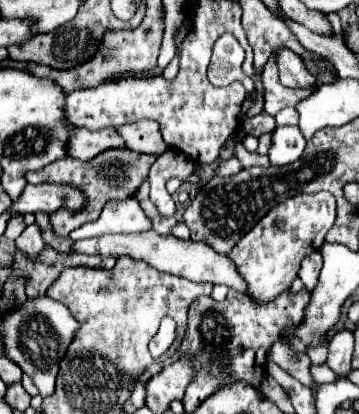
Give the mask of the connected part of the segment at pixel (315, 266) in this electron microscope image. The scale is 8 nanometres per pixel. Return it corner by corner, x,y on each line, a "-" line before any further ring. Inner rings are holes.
313,251
309,257
305,257
305,261
301,261
301,269
299,269
299,279
309,291
317,287
319,271
321,271
321,253

